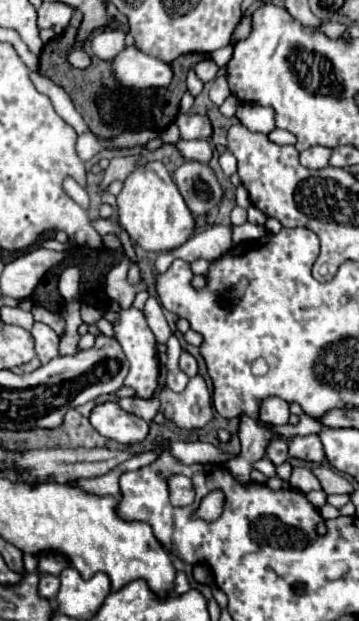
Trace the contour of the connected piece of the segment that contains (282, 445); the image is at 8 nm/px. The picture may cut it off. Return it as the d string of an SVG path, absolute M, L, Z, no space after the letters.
M271 440L269 446L267 446L267 458L269 458L275 466L287 462L287 458L289 458L289 456L287 456L287 442L283 442L283 440Z

